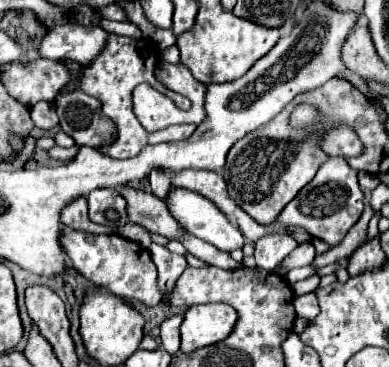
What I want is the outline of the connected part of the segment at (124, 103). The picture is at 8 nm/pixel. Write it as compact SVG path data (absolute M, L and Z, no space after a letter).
M110 34L108 36L108 44L106 50L90 64L90 66L82 66L78 74L70 74L70 82L66 88L82 88L86 94L98 98L102 102L102 110L104 114L116 124L118 128L118 136L114 140L112 146L104 146L102 152L112 156L112 158L134 158L140 154L140 150L146 144L162 144L162 142L178 142L178 140L186 140L194 134L196 126L194 124L180 124L180 126L170 126L158 132L146 132L142 128L142 124L138 122L138 118L132 112L132 90L142 84L148 82L152 88L156 88L158 92L166 94L180 110L188 110L190 108L190 100L168 90L166 86L162 86L156 78L154 78L154 66L158 64L158 55L155 48L151 47L148 41L138 41L126 36L116 36Z

